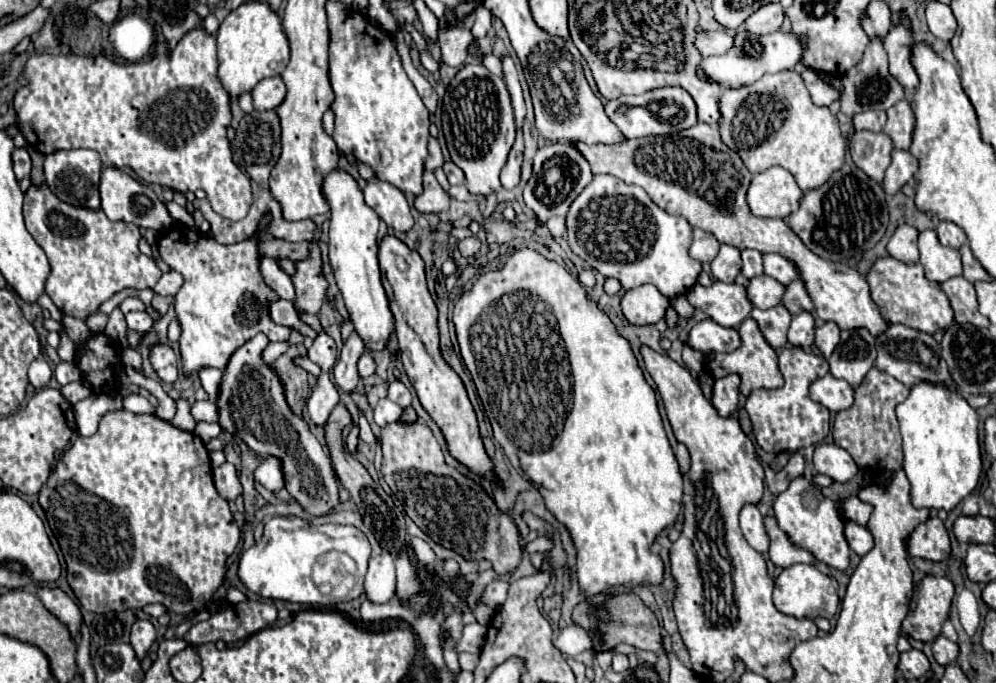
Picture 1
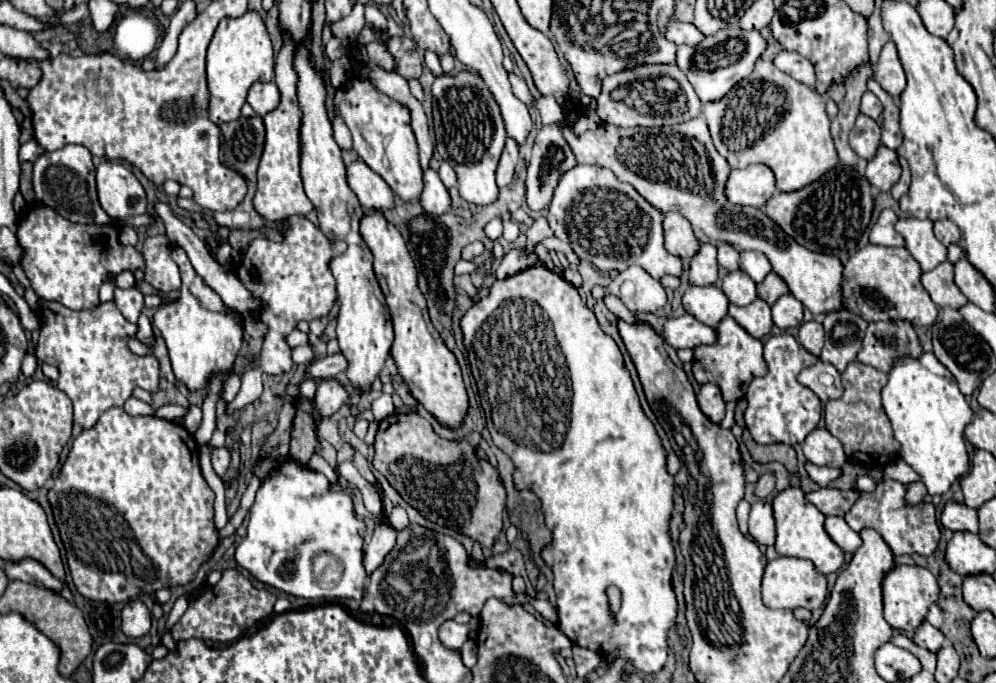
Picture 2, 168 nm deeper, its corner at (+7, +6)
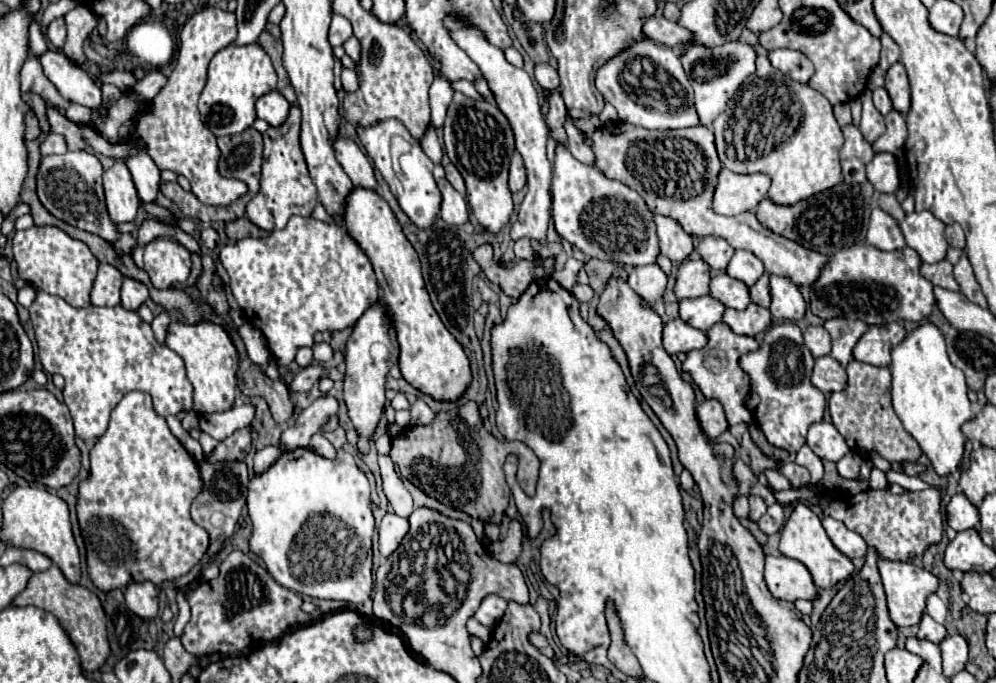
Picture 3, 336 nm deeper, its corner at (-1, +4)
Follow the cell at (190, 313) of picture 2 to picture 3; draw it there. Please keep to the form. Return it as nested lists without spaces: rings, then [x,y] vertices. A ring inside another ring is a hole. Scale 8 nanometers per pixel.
[[[198,321],[196,325],[170,323],[166,345],[176,351],[184,363],[188,379],[194,387],[194,411],[196,413],[214,413],[228,411],[236,399],[236,371],[238,371],[238,351],[232,343],[232,337],[222,325],[212,321]]]

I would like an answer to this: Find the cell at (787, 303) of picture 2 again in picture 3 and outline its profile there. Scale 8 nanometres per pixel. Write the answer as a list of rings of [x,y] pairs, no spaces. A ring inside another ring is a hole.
[[[778,275],[770,277],[770,293],[772,293],[772,305],[770,313],[778,321],[800,321],[806,313],[806,301],[800,293],[800,289]]]

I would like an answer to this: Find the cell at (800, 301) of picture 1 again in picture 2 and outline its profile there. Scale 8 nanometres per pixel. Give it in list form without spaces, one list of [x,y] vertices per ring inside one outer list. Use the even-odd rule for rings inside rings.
[[[768,273],[768,275],[756,285],[756,295],[758,295],[758,299],[766,301],[768,305],[772,305],[772,301],[776,301],[776,297],[780,297],[780,293],[788,293],[788,287],[784,285],[784,281],[780,281],[780,277],[776,277],[776,273]]]

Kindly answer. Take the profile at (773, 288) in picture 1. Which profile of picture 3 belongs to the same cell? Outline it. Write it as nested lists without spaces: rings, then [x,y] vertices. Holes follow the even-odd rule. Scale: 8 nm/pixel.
[[[722,273],[716,275],[710,283],[710,295],[732,309],[744,309],[750,305],[748,285],[740,283],[738,279],[732,279],[730,275]]]

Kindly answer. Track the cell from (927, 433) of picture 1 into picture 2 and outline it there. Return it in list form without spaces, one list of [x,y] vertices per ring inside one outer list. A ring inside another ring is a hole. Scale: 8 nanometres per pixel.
[[[922,351],[920,357],[896,357],[888,371],[888,383],[882,389],[882,405],[892,423],[894,437],[902,445],[900,457],[922,477],[930,495],[942,495],[950,485],[968,471],[968,453],[964,445],[964,427],[972,421],[974,413],[958,389],[954,375],[934,357],[932,351]]]

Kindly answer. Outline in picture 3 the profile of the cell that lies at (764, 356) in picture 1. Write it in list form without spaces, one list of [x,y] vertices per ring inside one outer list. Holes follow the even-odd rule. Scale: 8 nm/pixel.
[[[716,323],[708,333],[708,345],[698,351],[690,351],[686,361],[682,363],[684,371],[688,371],[694,379],[694,383],[700,387],[706,399],[718,399],[724,405],[726,419],[730,425],[736,423],[750,423],[752,413],[746,409],[746,397],[750,393],[750,379],[748,373],[740,367],[740,357],[746,353],[752,353],[760,349],[758,341],[754,337],[736,335],[726,323]]]

